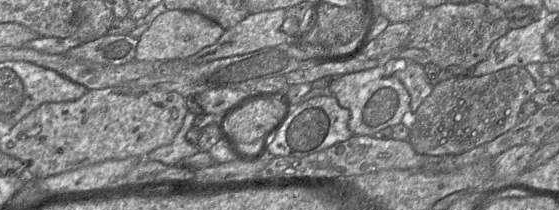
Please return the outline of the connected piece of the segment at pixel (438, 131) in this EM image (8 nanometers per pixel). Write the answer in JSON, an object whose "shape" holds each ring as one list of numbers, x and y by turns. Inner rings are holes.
{"shape":[[511,66,483,76,457,76,434,85,429,96,410,117,408,141,419,154,432,156,461,154,490,142,518,123,522,105,538,91,538,85,524,67]]}

